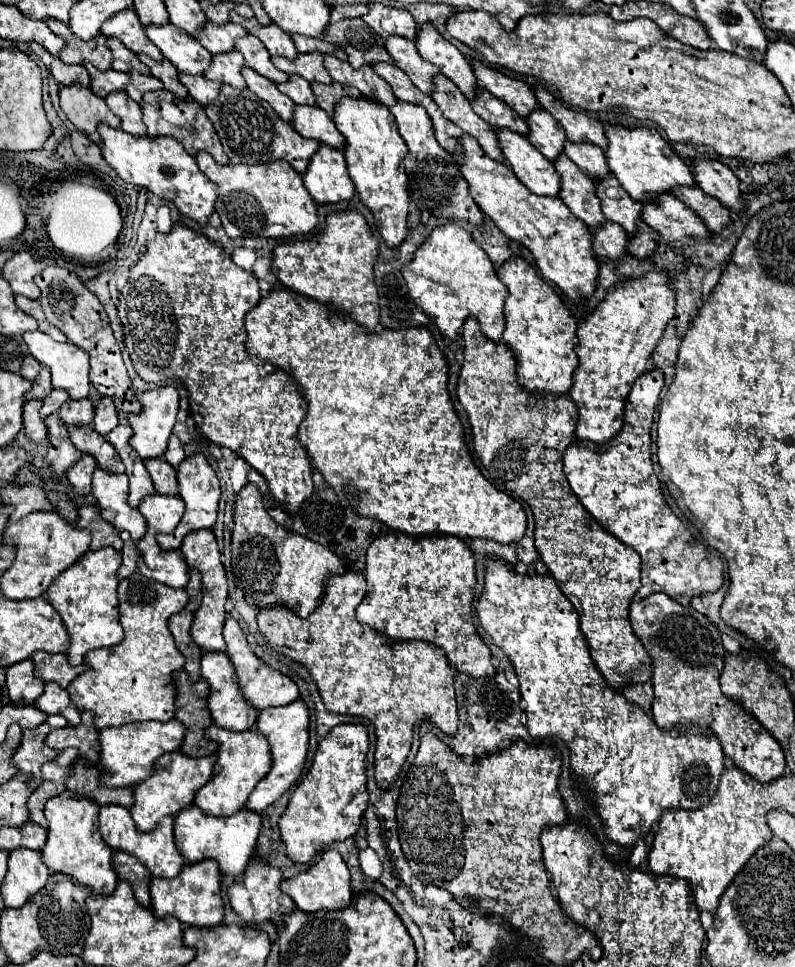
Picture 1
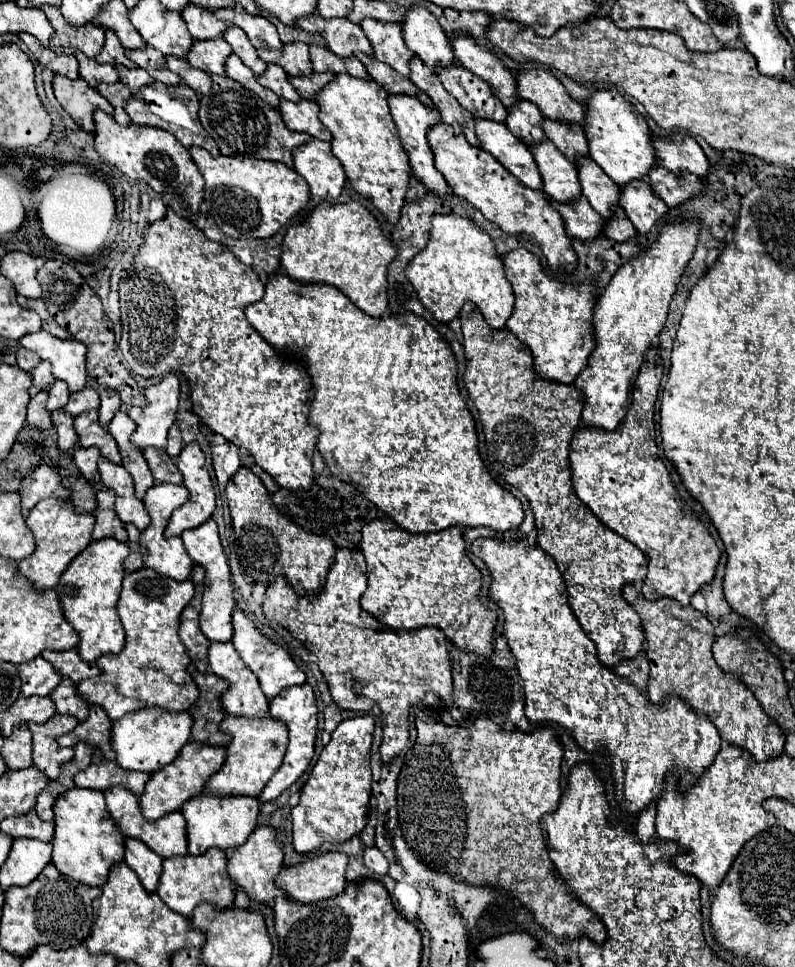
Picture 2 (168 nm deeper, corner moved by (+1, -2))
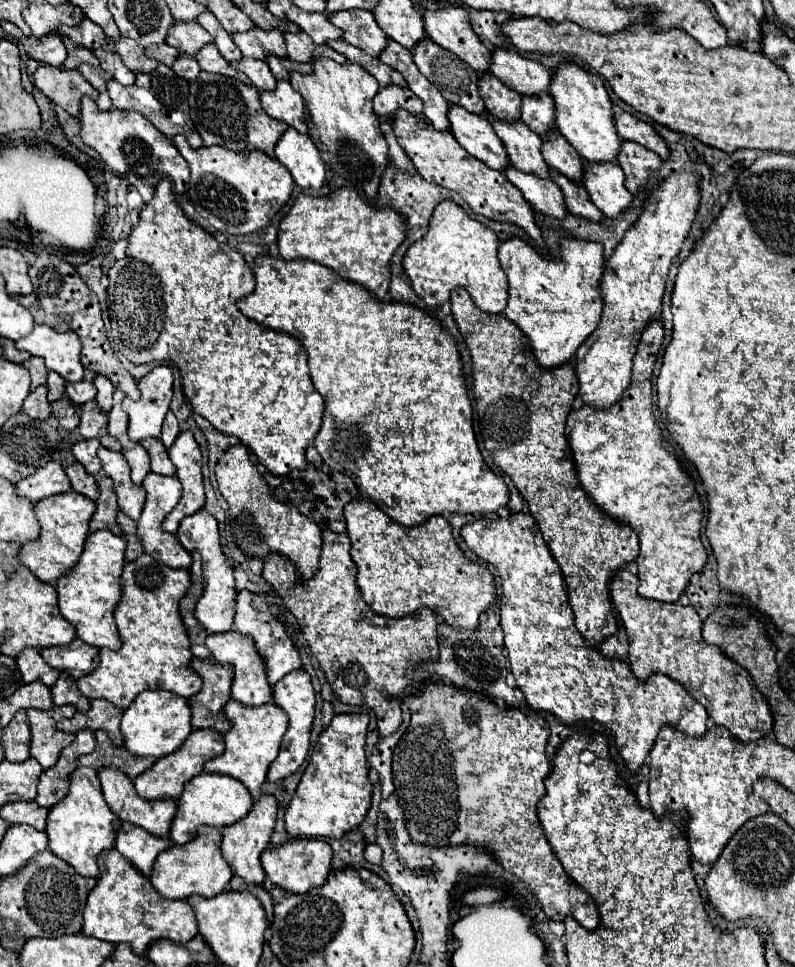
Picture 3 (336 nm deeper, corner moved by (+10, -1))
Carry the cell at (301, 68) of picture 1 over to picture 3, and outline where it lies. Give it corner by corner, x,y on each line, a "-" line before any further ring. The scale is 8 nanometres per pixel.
252,28
248,32
242,34
232,34
234,44
242,50
244,56
250,58
258,58
258,60
266,60
270,54
286,58
286,42
284,42
284,34
280,30
262,30
262,28

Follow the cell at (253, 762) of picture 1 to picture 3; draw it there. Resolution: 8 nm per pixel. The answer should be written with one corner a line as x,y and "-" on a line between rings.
228,700
228,704
224,706
224,714
232,722
230,732
224,734
226,750
222,756
208,760
204,764
204,772
232,776
232,778
240,780
254,798
258,798
260,786
266,782
266,770
268,770
270,762
278,756
280,742
286,732
286,726
288,726
286,712
272,702
258,706
258,708
250,708
250,706
242,706
234,700

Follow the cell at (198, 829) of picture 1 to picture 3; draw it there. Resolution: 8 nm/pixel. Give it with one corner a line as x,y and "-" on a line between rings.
202,772
184,786
184,792
176,804
178,804
178,810
172,820
170,840
172,844
186,844
196,838
200,826
210,826
220,830
242,820
252,808
252,796
246,790
246,786
242,786
242,782
234,782
234,778
230,776

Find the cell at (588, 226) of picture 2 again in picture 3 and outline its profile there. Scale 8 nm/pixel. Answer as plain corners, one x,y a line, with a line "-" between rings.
508,166
510,170
504,172
504,176
522,190
524,198
532,204
532,208
536,208
538,212
552,216
552,218
566,218
568,208
564,202
564,194
560,190
560,186
552,180
540,180
532,174
524,174
520,170
516,170
514,166

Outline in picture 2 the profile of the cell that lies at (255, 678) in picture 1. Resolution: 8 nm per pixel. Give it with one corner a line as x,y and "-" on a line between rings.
237,609
233,613
233,629
235,629
235,633
233,633
231,641
233,641
235,649
239,651
239,655
243,657
243,661
247,663
247,667
257,675
261,689
263,689
267,699
279,695
279,691
283,691
291,685
303,685
305,683
305,673
295,665
295,661
289,657
289,653
283,647
279,647
277,643
273,643
271,639
267,639
241,609

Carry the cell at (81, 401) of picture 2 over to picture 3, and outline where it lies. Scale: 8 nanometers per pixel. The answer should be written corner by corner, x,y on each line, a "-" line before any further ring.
82,380
82,382
68,382
66,384
66,396
76,406
80,406
80,404
90,402
90,400
96,398
96,388
94,388
92,382
86,382
86,380

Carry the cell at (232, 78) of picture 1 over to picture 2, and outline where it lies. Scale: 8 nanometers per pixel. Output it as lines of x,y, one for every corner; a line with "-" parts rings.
223,37
203,39
203,41
193,41
193,45
187,53
187,61
193,67
203,69
209,75
225,75
223,63
229,55
231,55
231,47
227,47

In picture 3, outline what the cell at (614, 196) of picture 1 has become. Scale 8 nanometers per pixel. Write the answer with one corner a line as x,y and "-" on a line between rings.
554,132
548,140
544,140
542,154
550,168
556,168
560,174
576,182
578,186
582,184
582,158
560,132

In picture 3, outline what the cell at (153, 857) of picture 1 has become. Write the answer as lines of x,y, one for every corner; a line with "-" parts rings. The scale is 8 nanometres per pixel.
106,768
106,770
100,770
100,784
102,784
102,792
104,792
104,798
110,806
110,810
122,820
122,822
130,822
134,826
140,826
144,828
146,832
150,832
152,836
158,836
158,838
168,838
170,834
170,824
172,824
172,818
176,814
176,802
174,800
162,800
162,802
146,802
142,798
138,798
136,790
134,790
134,784
130,782
130,778
126,778
120,770
114,770
114,768

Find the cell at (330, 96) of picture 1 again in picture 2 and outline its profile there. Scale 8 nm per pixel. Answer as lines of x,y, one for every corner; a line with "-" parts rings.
325,71
325,73
313,73
313,75
295,75
295,77
289,77
289,83
295,87
299,95
303,95
305,99
313,99
313,95
317,95
333,79
335,75
331,71

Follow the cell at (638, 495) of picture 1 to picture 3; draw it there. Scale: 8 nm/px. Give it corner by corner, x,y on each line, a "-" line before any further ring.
654,320
650,326
642,332
638,352
634,356
634,368
632,368
632,384
616,402
616,406
610,406
606,410
598,410
594,406
582,406
578,410
572,410
566,420
566,438
574,456
574,468
578,482
586,496
610,518
616,522
628,524
636,534
640,542
640,556
636,560
638,564
638,594
642,598
660,600
660,602
676,602
680,594
686,590
688,580
692,574
700,572
708,560
708,552
700,540
700,522
702,522
702,504
694,492
694,484
688,478
688,474
682,470
674,448
664,440
662,430
656,424
656,418
652,414
652,368
656,362
656,354
660,350
664,338
662,322

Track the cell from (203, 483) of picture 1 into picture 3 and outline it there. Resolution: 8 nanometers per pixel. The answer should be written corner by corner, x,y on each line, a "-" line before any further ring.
180,432
168,450
172,464
176,466
176,478
182,482
182,498
178,506
166,514
162,530
176,532
182,518
198,512
204,506
204,486
202,486
202,454
192,436
192,432

